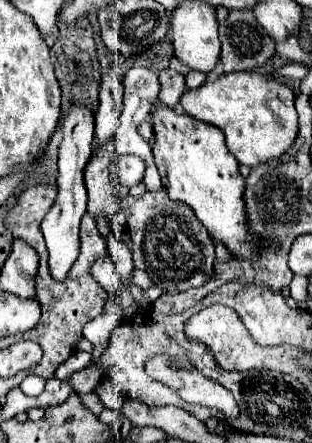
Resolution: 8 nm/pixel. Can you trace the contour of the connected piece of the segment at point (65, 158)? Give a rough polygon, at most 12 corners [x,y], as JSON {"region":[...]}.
{"region":[[72,103],[58,147],[57,198],[40,225],[50,273],[80,255],[94,113]]}

